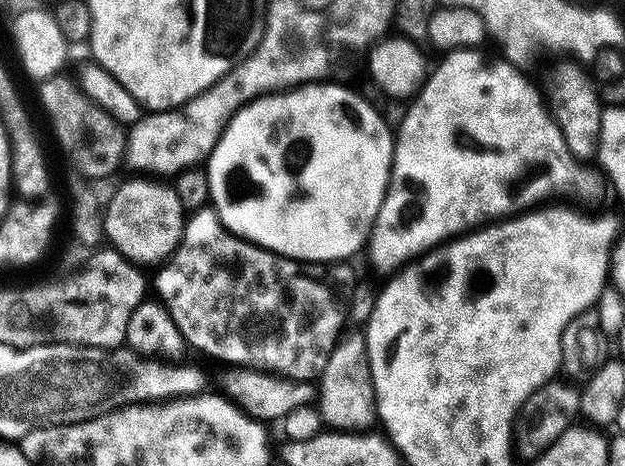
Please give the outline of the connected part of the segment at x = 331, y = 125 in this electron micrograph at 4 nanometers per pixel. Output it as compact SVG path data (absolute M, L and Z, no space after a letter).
M336 81L310 82L286 88L280 92L270 92L256 98L241 107L241 111L227 124L223 136L215 144L215 148L209 153L207 159L207 173L209 175L209 202L212 209L221 217L221 223L229 230L230 234L236 234L238 238L245 238L256 246L262 246L284 258L295 258L298 262L320 262L332 264L349 257L357 249L364 247L369 240L369 233L373 231L373 225L377 219L379 208L385 199L385 193L389 187L389 173L393 167L393 143L394 131L390 130L385 122L384 113L377 110L361 94L348 90L345 86L337 86Z

